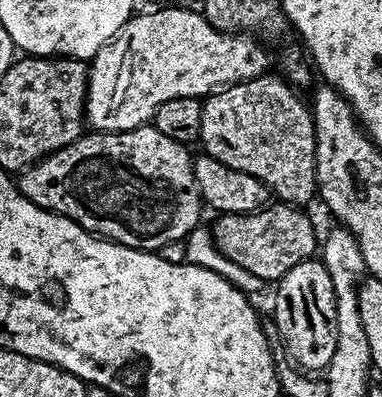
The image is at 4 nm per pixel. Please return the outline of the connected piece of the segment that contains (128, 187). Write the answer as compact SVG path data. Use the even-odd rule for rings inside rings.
M152 126L132 128L126 132L93 130L82 134L66 148L29 165L20 173L19 190L40 208L71 218L89 232L128 248L159 250L167 242L184 240L192 228L202 223L203 201L195 182L190 149L167 138L167 134L159 134L159 130Z

